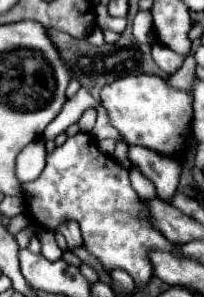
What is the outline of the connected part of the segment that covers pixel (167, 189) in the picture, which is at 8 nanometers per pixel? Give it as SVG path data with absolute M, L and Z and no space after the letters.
M130 146L128 158L134 168L138 168L148 180L154 182L158 198L170 204L180 180L180 162L174 158L162 158L156 152L152 154L152 150L142 146Z

